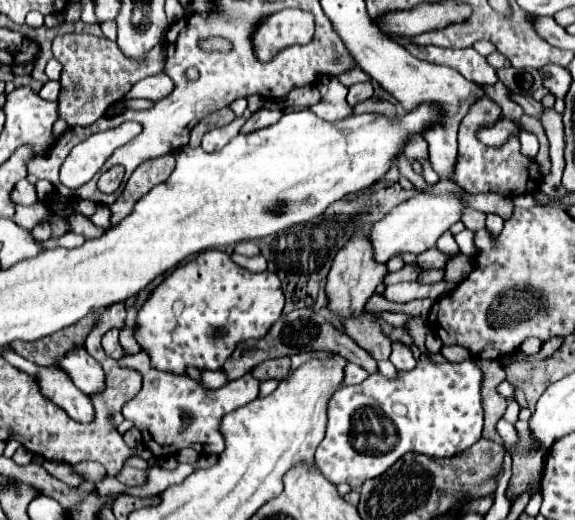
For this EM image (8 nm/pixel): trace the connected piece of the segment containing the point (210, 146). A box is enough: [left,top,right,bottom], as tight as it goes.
[202,119,242,153]

